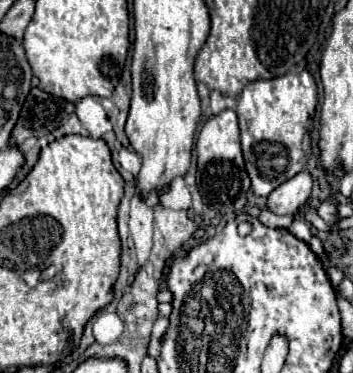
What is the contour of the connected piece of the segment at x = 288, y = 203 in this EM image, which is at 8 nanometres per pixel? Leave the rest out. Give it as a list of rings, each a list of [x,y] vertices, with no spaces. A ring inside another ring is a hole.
[[[307,171],[297,173],[267,197],[267,209],[275,215],[295,215],[299,207],[309,199],[311,185],[313,181]]]

